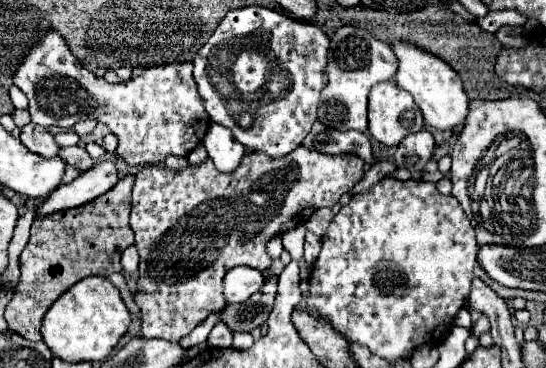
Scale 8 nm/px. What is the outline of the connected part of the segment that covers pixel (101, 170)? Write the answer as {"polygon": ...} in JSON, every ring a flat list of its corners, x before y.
{"polygon":[[103,160,95,164,91,170,87,170,85,174,77,176,71,184,59,186,43,204,37,206,37,218,43,218,57,210,83,206,95,200,97,196,105,194,107,190,111,190,117,184,117,180,119,176,117,176,115,164,109,160]]}

